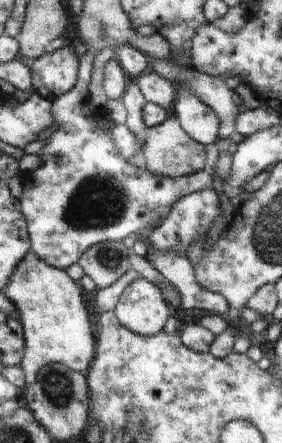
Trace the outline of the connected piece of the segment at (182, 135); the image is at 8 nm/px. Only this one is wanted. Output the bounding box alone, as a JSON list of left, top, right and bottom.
[143,117,204,178]

